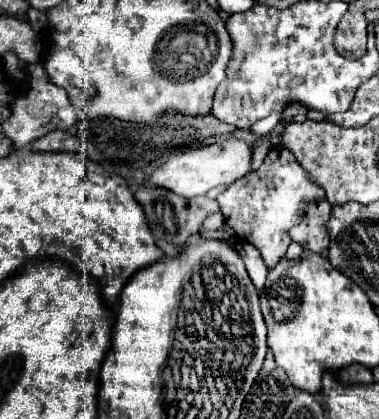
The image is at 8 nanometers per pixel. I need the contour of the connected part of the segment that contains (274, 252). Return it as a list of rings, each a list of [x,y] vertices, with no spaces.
[[[273,148],[265,156],[259,170],[231,184],[223,194],[217,196],[217,202],[221,206],[225,224],[231,226],[241,240],[255,246],[261,252],[265,266],[271,270],[285,256],[291,244],[287,230],[303,218],[309,202],[323,196],[325,190],[309,180],[307,172],[295,160],[291,150]]]

